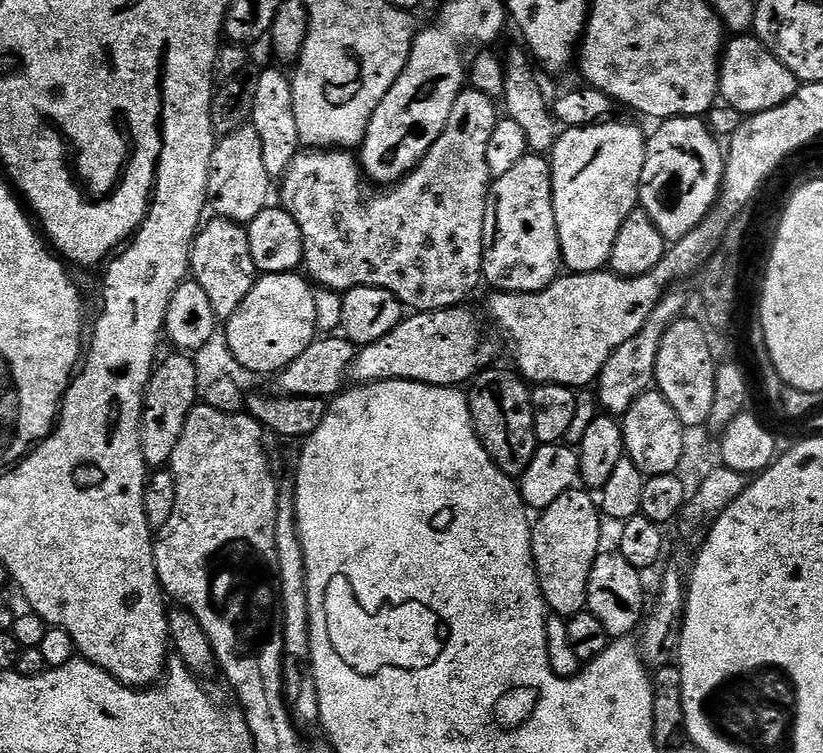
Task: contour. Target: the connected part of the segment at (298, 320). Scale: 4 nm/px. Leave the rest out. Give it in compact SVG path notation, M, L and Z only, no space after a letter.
M269 272L257 279L246 302L226 321L230 350L242 368L263 374L278 374L306 346L317 339L316 292L303 275L296 272Z

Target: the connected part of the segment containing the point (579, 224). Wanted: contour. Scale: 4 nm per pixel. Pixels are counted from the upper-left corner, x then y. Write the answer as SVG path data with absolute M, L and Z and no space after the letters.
M612 123L564 128L550 153L560 258L563 267L572 274L598 272L607 265L622 222L637 211L640 203L642 166L648 145L646 132L636 124Z

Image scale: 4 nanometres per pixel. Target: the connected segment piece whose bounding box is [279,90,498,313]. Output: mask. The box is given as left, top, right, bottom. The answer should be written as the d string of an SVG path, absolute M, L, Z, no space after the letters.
M465 90L454 102L454 110L450 110L450 122L446 122L446 130L430 146L430 150L420 159L420 165L412 169L399 184L391 185L387 190L380 190L377 196L372 196L364 204L364 196L360 193L360 187L366 184L366 177L361 169L360 161L348 150L302 150L290 162L286 174L282 177L279 203L298 222L298 230L302 230L302 246L304 247L303 271L307 279L313 285L321 289L345 293L358 286L374 286L382 290L390 290L405 309L413 313L437 312L447 308L458 308L465 303L464 300L476 287L481 287L484 279L484 249L486 247L486 232L484 227L490 224L490 189L494 183L494 177L490 174L490 166L486 166L486 149L490 147L490 138L494 134L494 126L498 119L497 101L491 100L486 94L475 90Z

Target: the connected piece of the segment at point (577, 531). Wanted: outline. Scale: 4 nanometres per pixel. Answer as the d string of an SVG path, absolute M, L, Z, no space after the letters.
M577 486L562 494L554 506L543 509L539 516L540 521L535 521L532 530L532 553L544 603L555 615L571 618L585 611L588 606L588 583L592 577L592 567L602 554L602 512L593 493Z

